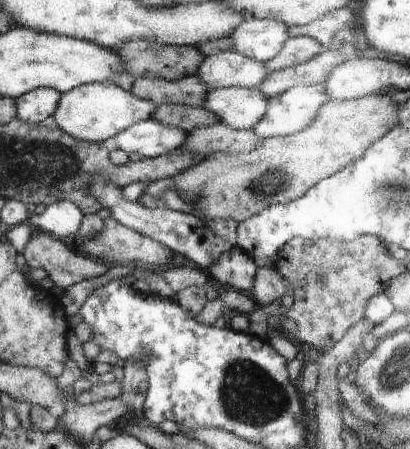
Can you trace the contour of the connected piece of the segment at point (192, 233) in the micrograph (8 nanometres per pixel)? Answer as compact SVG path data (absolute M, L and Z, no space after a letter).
M97 179L91 185L91 194L100 200L103 207L112 210L111 218L116 219L123 226L128 226L131 230L136 230L139 234L156 239L165 248L168 248L172 254L180 253L186 256L188 260L194 261L202 268L210 269L215 261L218 261L221 253L234 249L237 245L237 226L238 223L230 220L205 218L200 220L192 214L184 214L169 210L167 207L150 209L144 207L138 202L127 202L122 198L122 189L118 189L112 184Z

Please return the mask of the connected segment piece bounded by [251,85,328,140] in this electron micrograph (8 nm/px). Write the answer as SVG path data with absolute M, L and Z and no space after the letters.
M294 86L268 100L266 114L251 132L260 140L286 137L306 129L328 101L324 87Z

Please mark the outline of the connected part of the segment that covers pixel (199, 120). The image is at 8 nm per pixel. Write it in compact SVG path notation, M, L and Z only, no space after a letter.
M173 103L160 104L150 119L169 126L181 127L188 132L220 122L211 111L203 107L188 107Z

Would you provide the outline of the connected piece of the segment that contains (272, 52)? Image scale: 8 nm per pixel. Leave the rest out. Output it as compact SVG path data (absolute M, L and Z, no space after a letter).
M252 17L246 18L228 38L233 51L264 64L281 52L289 36L284 24Z

